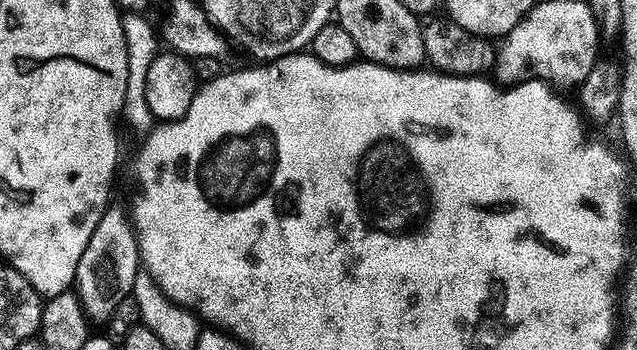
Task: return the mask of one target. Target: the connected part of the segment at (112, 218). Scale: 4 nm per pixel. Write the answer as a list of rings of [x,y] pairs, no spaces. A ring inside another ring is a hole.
[[[110,203],[103,218],[99,218],[99,226],[95,226],[91,234],[91,242],[87,242],[87,250],[83,250],[83,258],[79,258],[75,291],[81,299],[81,305],[90,321],[107,322],[111,314],[115,314],[115,306],[123,302],[123,298],[133,295],[135,278],[142,267],[141,249],[137,246],[137,230],[128,211]]]

